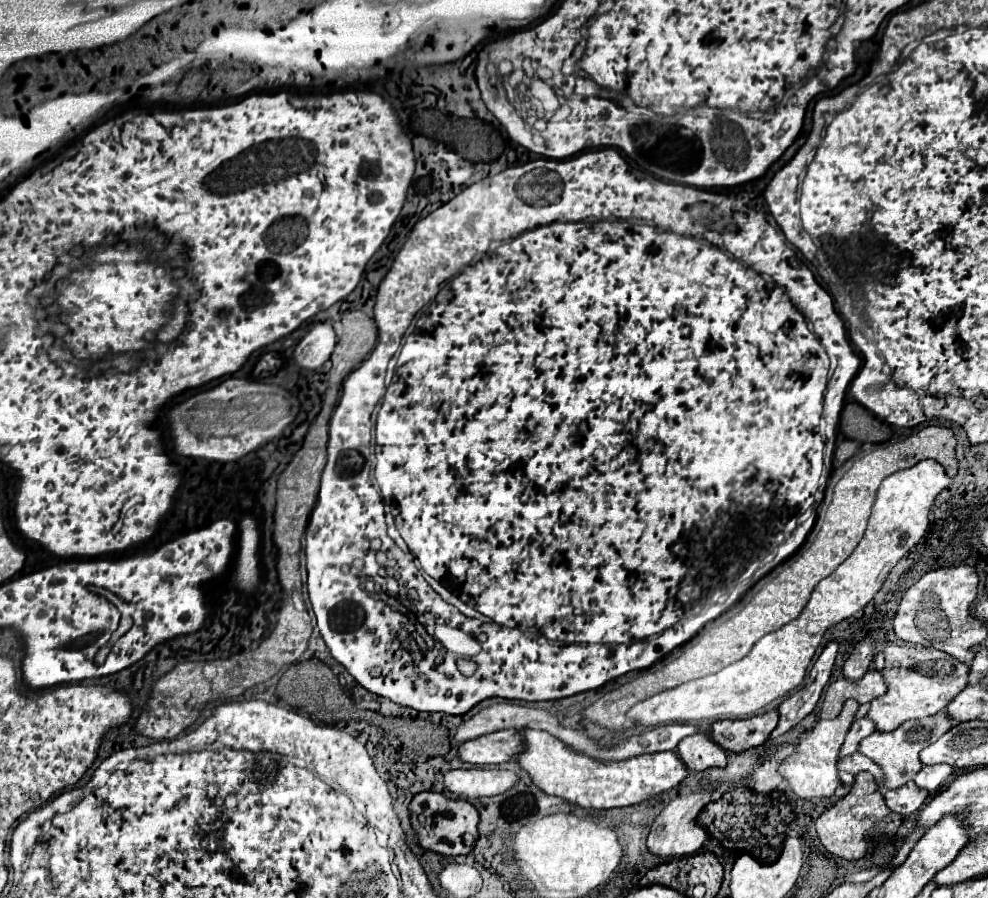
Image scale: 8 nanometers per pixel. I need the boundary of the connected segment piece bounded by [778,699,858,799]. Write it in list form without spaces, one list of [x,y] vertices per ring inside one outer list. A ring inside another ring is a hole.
[[[848,699],[842,707],[842,713],[832,719],[832,721],[818,721],[816,727],[808,733],[806,739],[802,739],[796,745],[796,751],[782,761],[778,767],[778,773],[788,779],[792,791],[800,799],[820,799],[820,797],[832,797],[836,787],[840,785],[838,771],[836,771],[836,761],[838,761],[838,751],[842,747],[846,729],[850,729],[850,721],[854,721],[854,713],[858,709],[858,703],[854,699]]]

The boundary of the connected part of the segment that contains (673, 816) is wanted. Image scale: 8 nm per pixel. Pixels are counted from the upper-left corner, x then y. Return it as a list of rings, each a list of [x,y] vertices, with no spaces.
[[[700,791],[700,793],[692,793],[688,797],[680,797],[680,799],[670,801],[662,809],[662,813],[656,817],[656,821],[652,823],[652,829],[650,829],[650,835],[648,835],[648,841],[646,841],[648,853],[658,855],[664,861],[678,859],[680,855],[692,855],[692,853],[696,853],[702,847],[702,843],[706,841],[706,837],[708,837],[708,833],[696,823],[696,815],[700,813],[700,809],[710,799],[712,799],[710,791]]]

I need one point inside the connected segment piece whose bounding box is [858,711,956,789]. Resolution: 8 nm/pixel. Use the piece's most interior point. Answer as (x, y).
(896, 753)

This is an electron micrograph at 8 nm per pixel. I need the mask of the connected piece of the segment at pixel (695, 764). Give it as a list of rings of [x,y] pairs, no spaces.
[[[702,727],[694,735],[684,737],[678,743],[676,753],[692,771],[704,771],[708,767],[726,767],[728,763],[728,751],[720,749],[720,745],[714,743],[708,733],[708,727]]]

